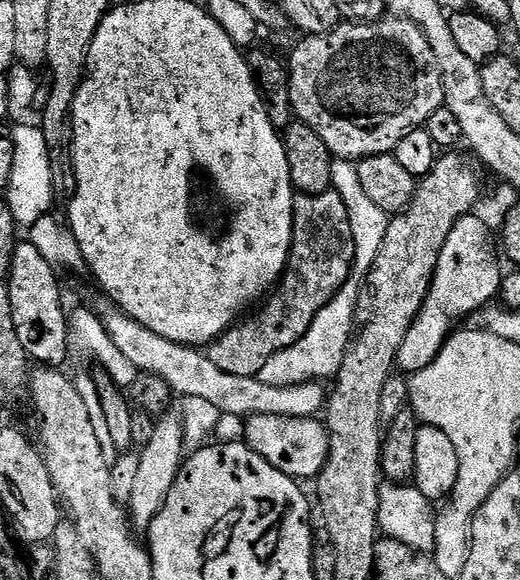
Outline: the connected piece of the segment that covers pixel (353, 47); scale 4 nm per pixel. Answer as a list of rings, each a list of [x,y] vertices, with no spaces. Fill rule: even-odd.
[[[382,17],[371,23],[343,21],[340,22],[339,26],[333,28],[328,35],[308,35],[300,38],[300,40],[300,43],[291,51],[291,63],[289,59],[286,64],[291,109],[298,122],[304,123],[321,137],[335,159],[358,161],[374,155],[392,154],[395,146],[405,138],[409,131],[414,131],[426,125],[434,111],[441,106],[443,74],[439,68],[437,53],[433,53],[429,41],[423,36],[421,29],[417,25],[413,25],[413,21],[398,17]]]

